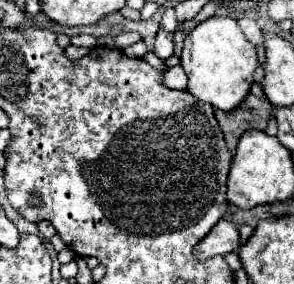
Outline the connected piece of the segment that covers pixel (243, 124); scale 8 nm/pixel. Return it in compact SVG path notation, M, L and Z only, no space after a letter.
M258 82L252 84L248 96L244 98L244 104L240 104L240 108L234 108L232 112L220 112L214 110L214 116L224 132L228 150L234 152L238 138L246 132L246 130L266 130L268 120L270 120L270 110L266 106L272 106L270 100L264 96L264 90Z

